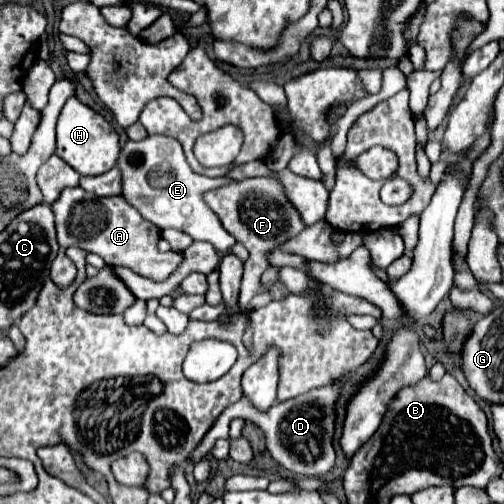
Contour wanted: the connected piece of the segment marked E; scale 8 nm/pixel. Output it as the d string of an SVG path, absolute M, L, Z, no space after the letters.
M147 136L139 142L129 140L119 154L117 166L123 174L123 196L141 212L145 220L153 222L161 230L175 228L189 234L193 240L207 240L221 254L231 252L235 238L221 226L219 218L203 202L205 190L225 186L233 182L231 178L207 178L193 172L185 160L181 144L169 136Z

